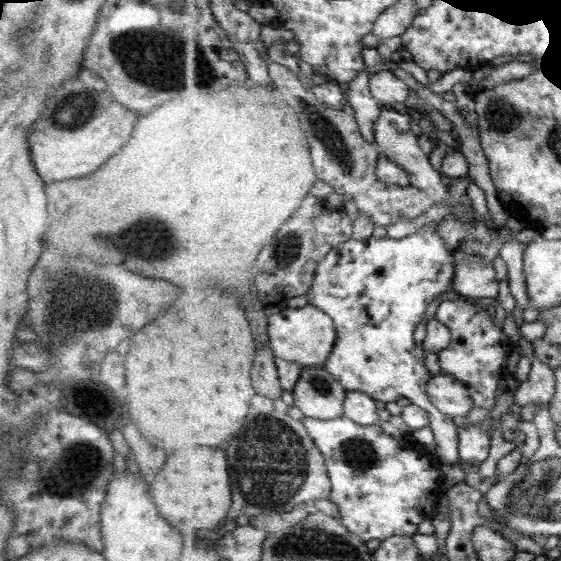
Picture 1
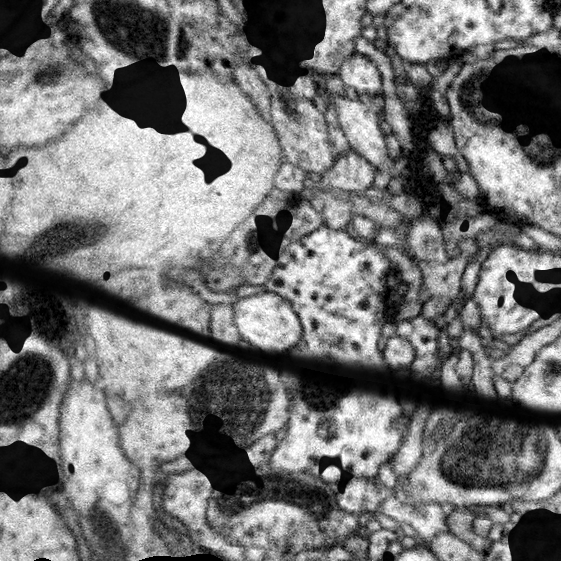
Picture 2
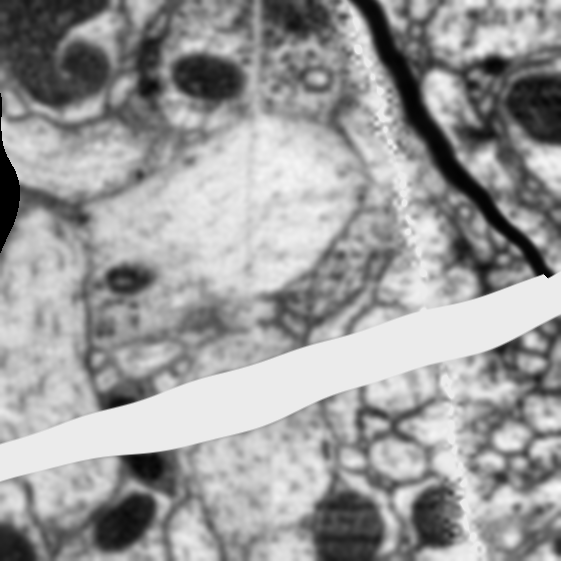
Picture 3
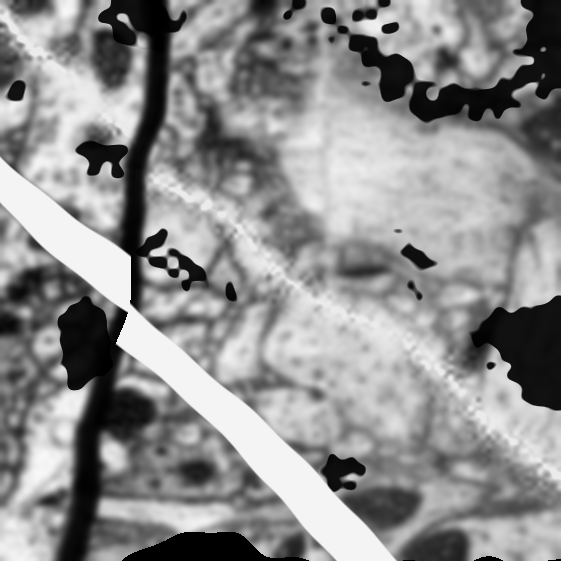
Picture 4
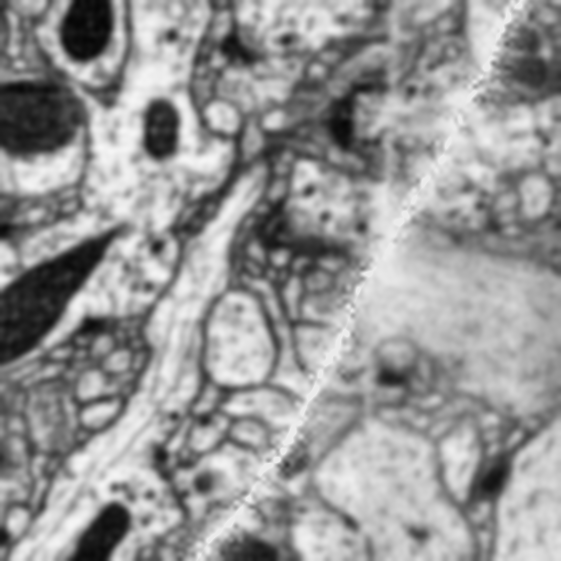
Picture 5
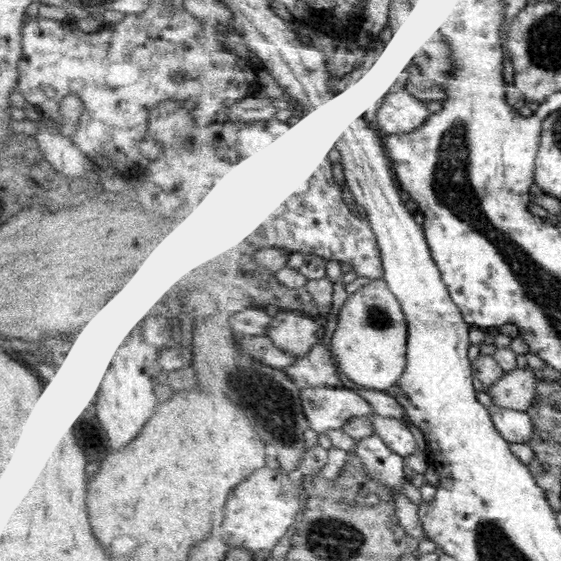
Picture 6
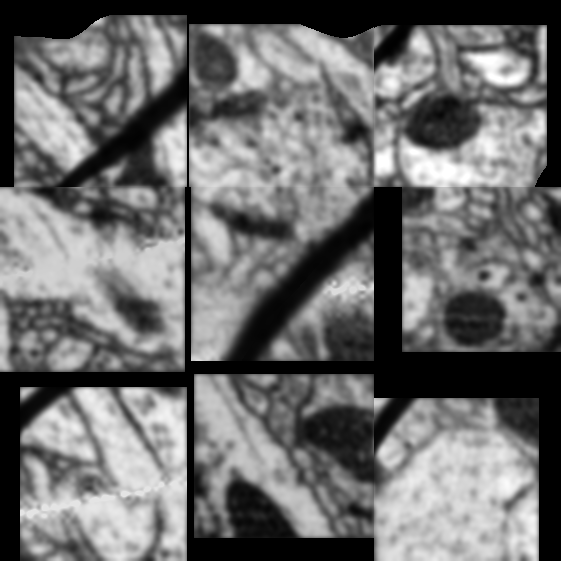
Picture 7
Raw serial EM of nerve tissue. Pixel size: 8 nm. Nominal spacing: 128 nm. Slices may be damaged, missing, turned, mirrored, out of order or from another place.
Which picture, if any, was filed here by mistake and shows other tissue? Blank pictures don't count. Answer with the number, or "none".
none

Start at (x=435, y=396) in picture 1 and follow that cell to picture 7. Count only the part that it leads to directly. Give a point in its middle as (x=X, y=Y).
(x=68, y=357)

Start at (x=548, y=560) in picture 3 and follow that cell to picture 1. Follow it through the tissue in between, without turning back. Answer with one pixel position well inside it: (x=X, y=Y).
(x=556, y=494)

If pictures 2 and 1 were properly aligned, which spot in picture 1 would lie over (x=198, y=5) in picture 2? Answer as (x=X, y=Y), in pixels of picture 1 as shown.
(x=213, y=33)

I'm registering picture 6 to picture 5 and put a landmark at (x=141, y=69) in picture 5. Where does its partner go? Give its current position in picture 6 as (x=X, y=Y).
(x=491, y=77)

